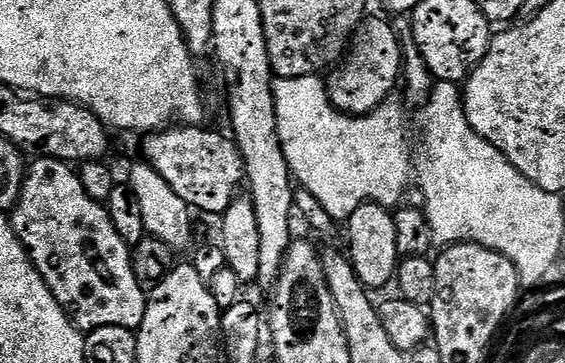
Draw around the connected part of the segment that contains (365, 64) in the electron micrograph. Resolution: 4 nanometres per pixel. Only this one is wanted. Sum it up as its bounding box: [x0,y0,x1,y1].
[325,16,403,116]

